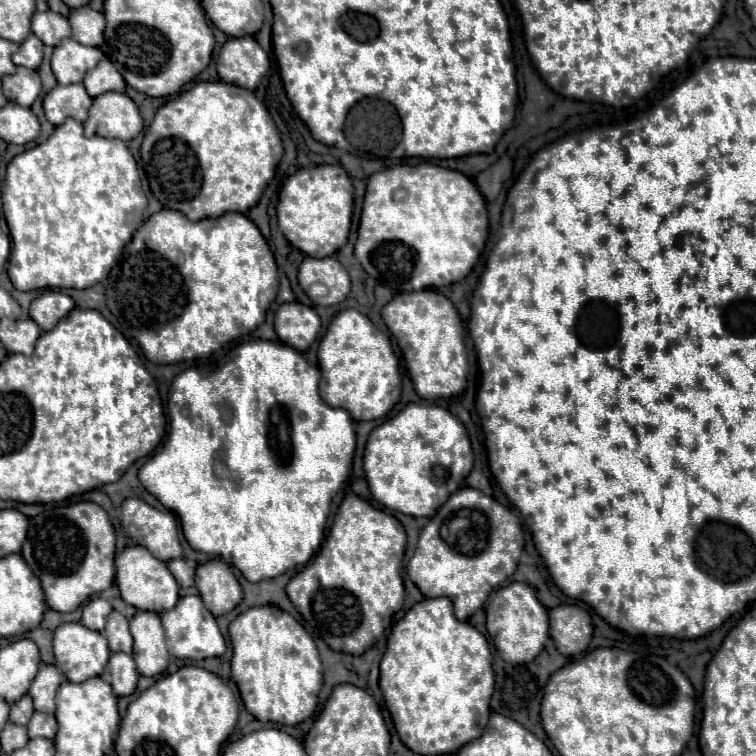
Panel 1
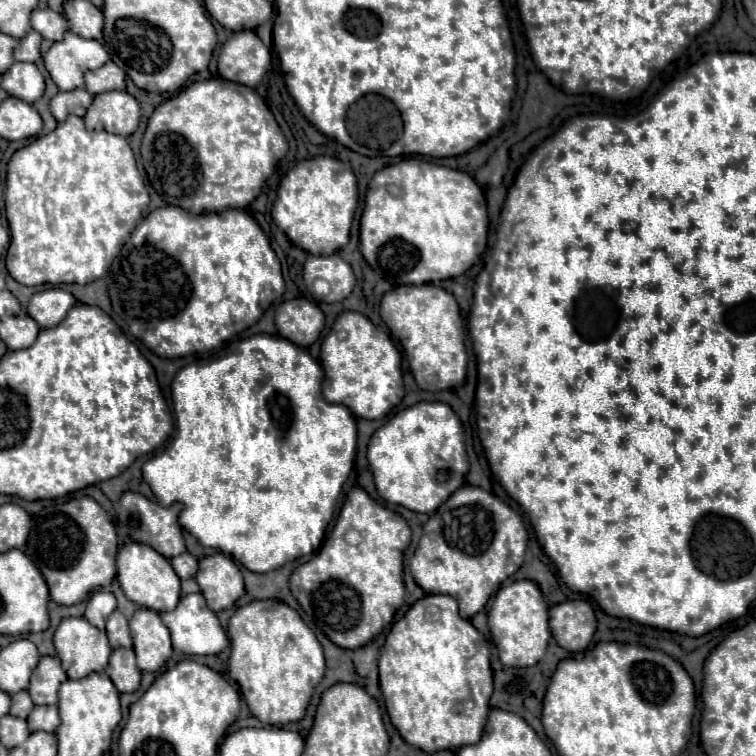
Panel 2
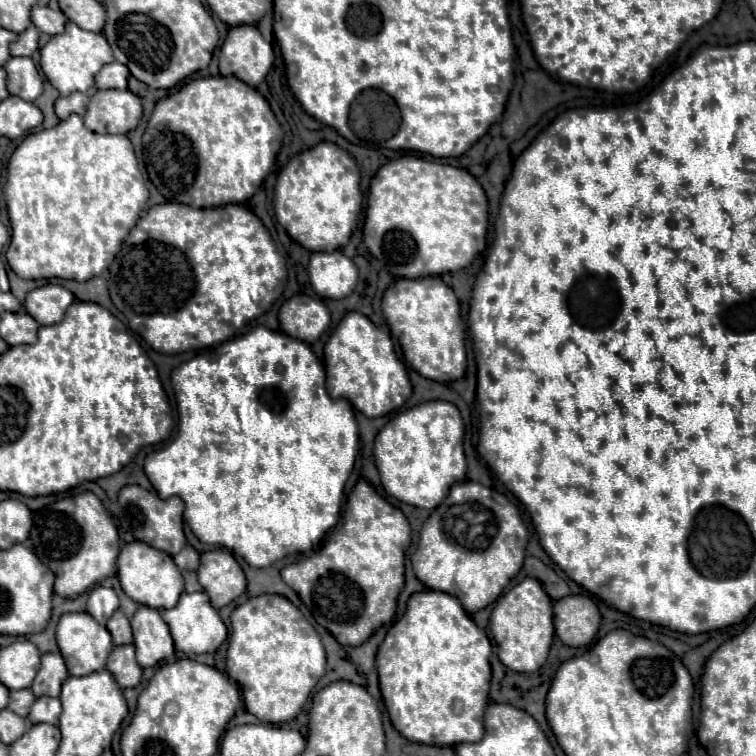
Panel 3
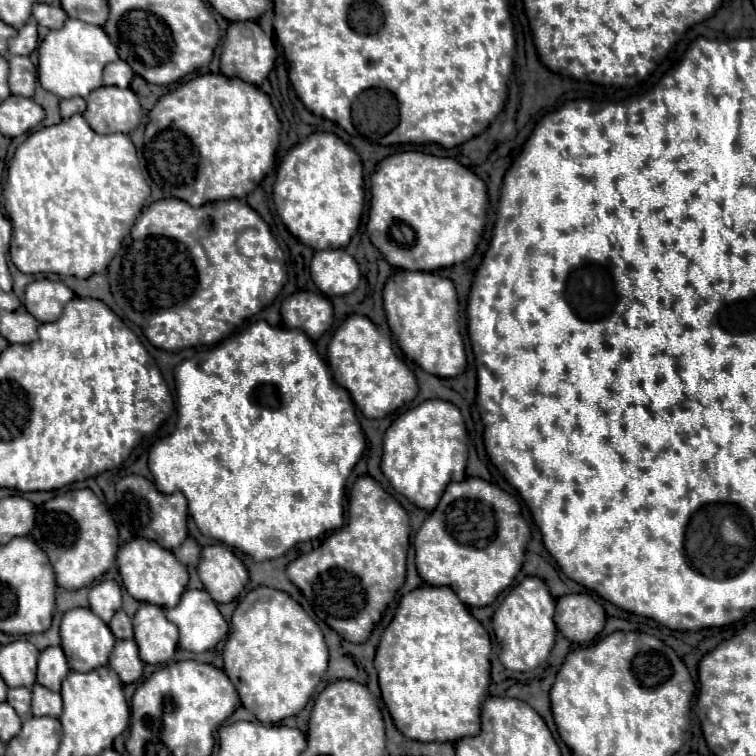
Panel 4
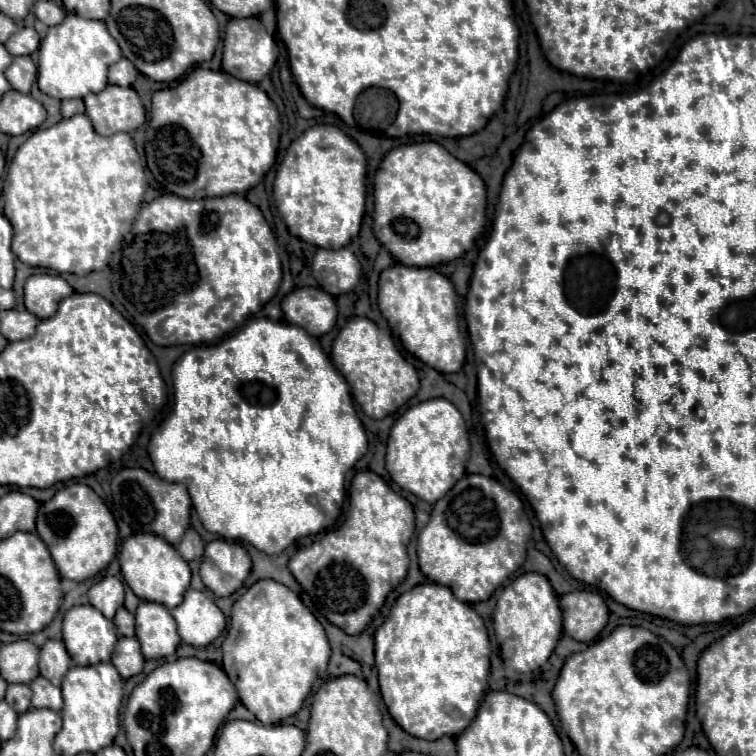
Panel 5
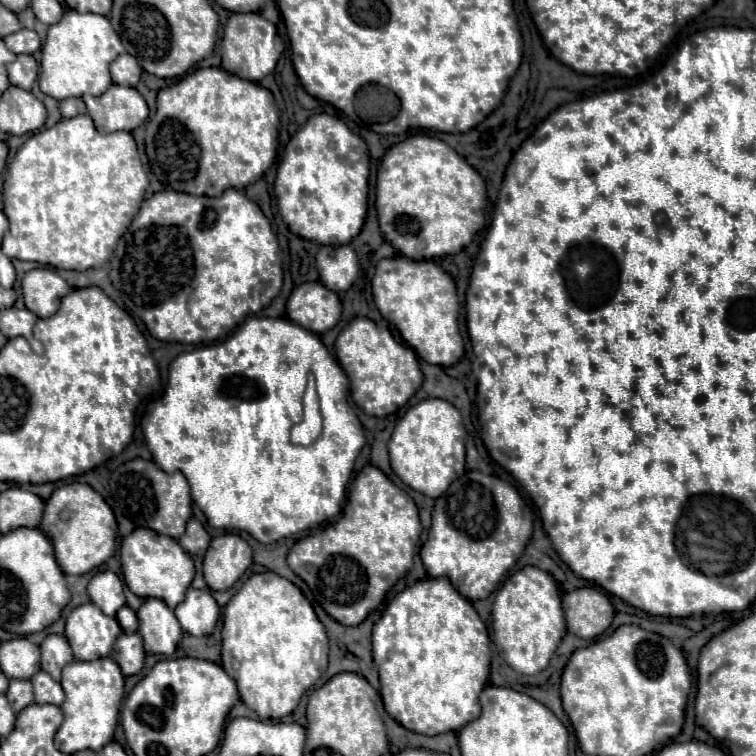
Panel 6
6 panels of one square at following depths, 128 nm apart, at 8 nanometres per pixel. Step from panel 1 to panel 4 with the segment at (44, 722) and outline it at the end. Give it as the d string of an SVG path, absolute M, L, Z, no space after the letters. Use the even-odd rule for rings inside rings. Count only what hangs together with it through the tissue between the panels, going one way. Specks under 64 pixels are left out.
M34 684L32 686L32 714L34 716L52 716L58 718L62 712L62 700L60 694Z

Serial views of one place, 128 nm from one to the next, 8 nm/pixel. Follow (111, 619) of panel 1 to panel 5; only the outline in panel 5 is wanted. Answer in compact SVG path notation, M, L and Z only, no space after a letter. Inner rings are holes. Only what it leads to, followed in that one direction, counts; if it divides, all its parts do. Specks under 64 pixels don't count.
M120 608L116 612L114 624L116 624L118 636L134 636L134 616L126 608Z

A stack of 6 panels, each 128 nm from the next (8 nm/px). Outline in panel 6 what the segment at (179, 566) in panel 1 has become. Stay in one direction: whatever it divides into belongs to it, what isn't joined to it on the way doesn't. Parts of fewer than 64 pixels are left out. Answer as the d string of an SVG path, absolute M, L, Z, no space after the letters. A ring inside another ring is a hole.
M190 518L188 524L186 524L186 532L184 532L184 536L178 542L184 548L184 552L202 556L206 552L208 544L210 544L210 536L208 536L204 526L196 518Z

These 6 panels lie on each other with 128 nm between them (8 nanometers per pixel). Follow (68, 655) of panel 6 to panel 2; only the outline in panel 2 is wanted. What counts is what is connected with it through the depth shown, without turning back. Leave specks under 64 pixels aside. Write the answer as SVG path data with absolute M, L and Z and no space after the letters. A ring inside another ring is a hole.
M44 656L40 658L40 664L36 668L36 674L30 682L30 696L34 704L38 706L56 706L58 700L58 688L66 680L66 672L62 670L58 656Z

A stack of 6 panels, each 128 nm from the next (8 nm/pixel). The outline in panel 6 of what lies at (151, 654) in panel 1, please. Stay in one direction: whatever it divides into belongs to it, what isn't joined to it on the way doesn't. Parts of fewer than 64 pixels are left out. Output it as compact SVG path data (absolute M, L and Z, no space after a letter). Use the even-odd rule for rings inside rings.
M148 598L136 616L140 622L138 632L142 634L144 630L144 650L148 654L174 654L178 642L182 640L182 628L174 612L162 600Z

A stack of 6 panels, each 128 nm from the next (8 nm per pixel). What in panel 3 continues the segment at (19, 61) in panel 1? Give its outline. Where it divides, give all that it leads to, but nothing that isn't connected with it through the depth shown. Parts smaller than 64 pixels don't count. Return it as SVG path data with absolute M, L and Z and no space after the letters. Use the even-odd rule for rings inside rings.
M30 26L28 30L24 30L10 48L12 56L32 56L38 50L38 36L40 32L36 26Z

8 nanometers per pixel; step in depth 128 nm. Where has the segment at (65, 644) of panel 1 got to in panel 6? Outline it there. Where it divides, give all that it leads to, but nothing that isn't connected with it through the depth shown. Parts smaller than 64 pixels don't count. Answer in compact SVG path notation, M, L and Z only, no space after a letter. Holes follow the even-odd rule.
M88 602L70 612L66 618L66 640L74 652L76 660L98 660L100 656L108 656L112 652L112 646L116 642L116 636L120 636L122 628L116 618L106 616L96 604Z

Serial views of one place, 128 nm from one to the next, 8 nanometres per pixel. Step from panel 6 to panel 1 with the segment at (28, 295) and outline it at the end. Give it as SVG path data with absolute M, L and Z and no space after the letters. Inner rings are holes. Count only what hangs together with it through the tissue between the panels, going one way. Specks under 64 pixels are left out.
M48 290L30 304L30 318L36 320L36 324L46 332L52 330L72 308L74 300L68 294Z

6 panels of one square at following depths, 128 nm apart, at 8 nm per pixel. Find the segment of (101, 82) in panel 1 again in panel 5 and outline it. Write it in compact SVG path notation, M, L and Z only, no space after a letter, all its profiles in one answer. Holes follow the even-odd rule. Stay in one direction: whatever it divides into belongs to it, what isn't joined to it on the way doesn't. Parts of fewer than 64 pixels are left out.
M122 58L120 62L116 62L116 64L112 64L108 68L108 84L132 86L136 76L138 76L138 70L136 70L136 66L128 58Z

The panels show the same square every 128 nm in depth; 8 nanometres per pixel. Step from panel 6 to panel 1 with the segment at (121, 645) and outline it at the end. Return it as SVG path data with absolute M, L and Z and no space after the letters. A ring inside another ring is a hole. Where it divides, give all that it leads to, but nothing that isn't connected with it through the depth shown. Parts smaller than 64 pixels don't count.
M116 652L110 656L106 674L108 674L108 682L112 690L116 692L116 696L130 696L136 690L136 684L140 678L134 658L124 652Z

